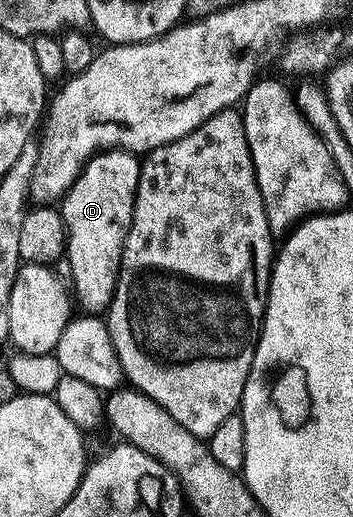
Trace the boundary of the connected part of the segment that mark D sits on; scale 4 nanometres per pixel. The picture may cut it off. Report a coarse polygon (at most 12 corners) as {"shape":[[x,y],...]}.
{"shape":[[94,154],[63,195],[71,290],[113,303],[140,175]]}

